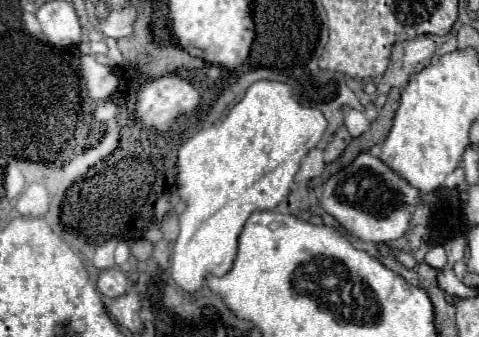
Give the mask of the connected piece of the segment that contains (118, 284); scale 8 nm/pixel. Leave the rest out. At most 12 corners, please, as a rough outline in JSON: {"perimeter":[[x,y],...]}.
{"perimeter":[[120,269],[98,275],[98,291],[106,297],[126,293],[128,277]]}

